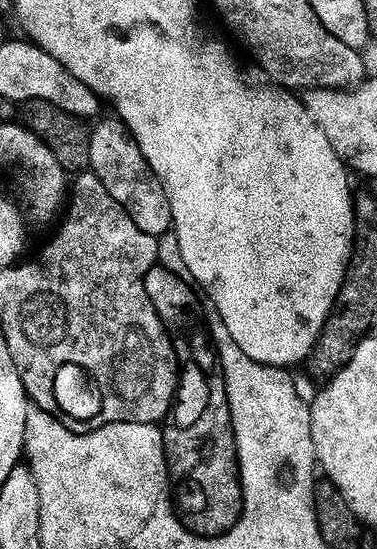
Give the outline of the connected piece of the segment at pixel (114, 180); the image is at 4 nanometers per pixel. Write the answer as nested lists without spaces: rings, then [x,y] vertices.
[[[114,116],[102,118],[100,117],[94,123],[94,125],[96,124],[95,127],[90,127],[87,136],[86,165],[89,167],[90,173],[95,174],[97,180],[101,180],[105,192],[109,192],[109,196],[113,196],[113,200],[117,200],[117,204],[121,204],[121,208],[127,213],[129,220],[133,220],[133,224],[137,224],[137,228],[141,228],[141,232],[149,232],[156,236],[168,233],[172,229],[171,213],[169,212],[167,197],[161,184],[155,178],[155,173],[149,168],[145,158],[141,156],[134,138],[128,134],[126,126]]]

